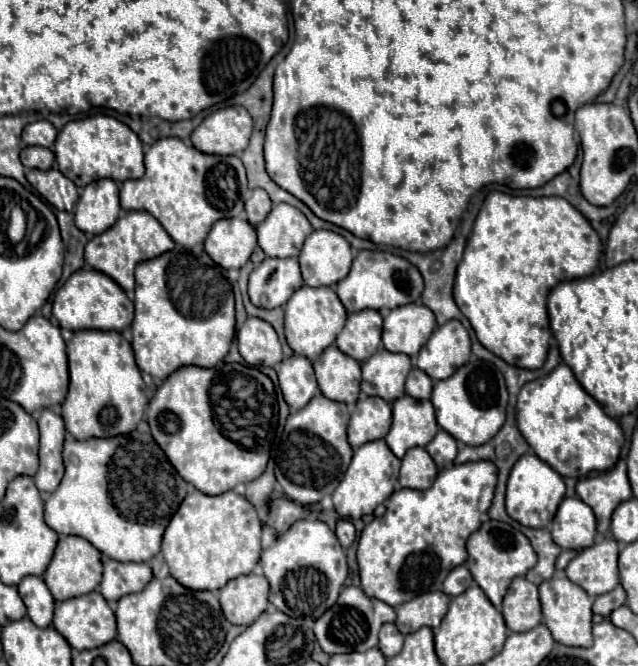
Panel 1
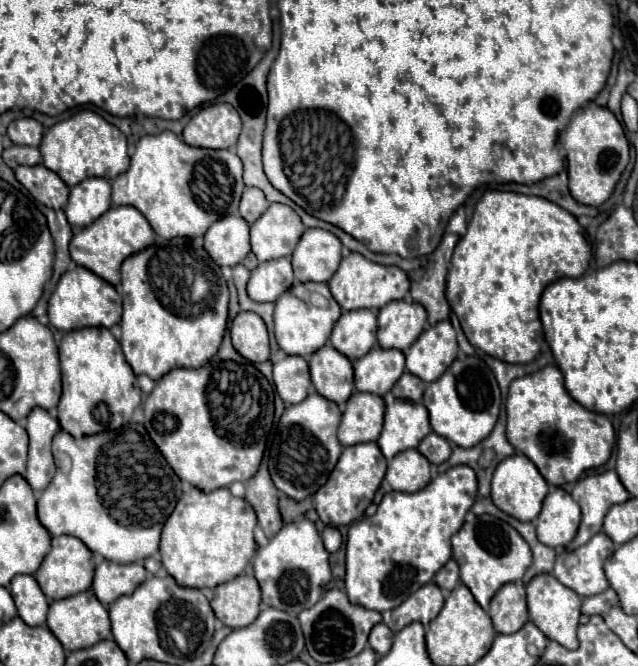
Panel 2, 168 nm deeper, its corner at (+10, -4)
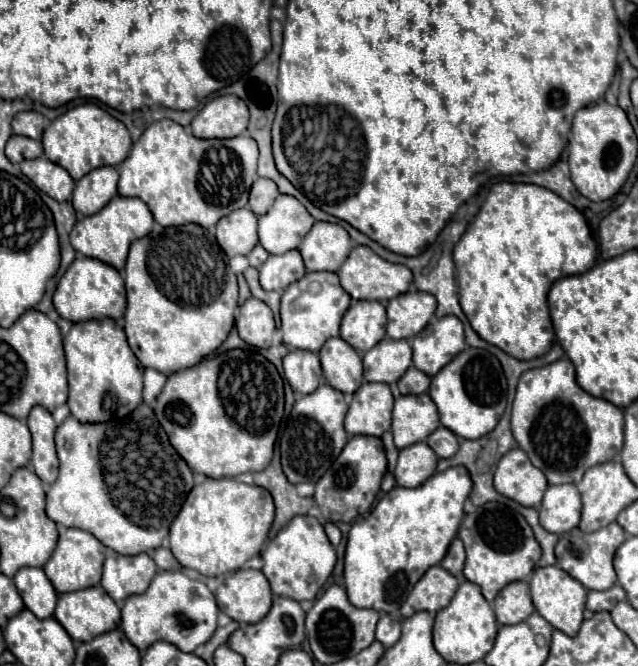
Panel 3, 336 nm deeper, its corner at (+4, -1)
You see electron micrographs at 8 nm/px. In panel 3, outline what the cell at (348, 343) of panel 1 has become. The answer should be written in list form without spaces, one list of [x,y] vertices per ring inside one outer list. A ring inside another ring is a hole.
[[[354,301],[346,311],[340,337],[358,353],[366,353],[386,337],[386,309],[380,301]]]

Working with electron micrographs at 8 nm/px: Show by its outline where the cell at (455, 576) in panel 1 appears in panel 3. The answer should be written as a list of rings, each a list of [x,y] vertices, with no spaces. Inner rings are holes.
[[[454,539],[444,561],[440,563],[448,573],[452,573],[454,577],[460,577],[462,575],[462,565],[464,565],[464,559],[466,559],[466,553],[464,553],[464,545],[460,539]]]

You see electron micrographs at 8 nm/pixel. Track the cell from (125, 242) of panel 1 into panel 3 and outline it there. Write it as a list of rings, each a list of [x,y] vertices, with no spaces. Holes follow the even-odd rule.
[[[116,195],[96,215],[82,217],[74,225],[74,229],[70,233],[70,243],[78,253],[92,257],[92,259],[98,259],[98,261],[122,271],[126,265],[130,243],[136,241],[138,237],[146,237],[146,233],[152,231],[152,225],[154,225],[154,217],[142,199],[138,199],[138,197],[128,199],[128,197]]]

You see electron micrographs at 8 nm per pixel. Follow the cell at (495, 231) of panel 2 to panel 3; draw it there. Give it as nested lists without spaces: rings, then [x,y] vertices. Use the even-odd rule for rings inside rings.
[[[496,183],[496,185],[492,185],[486,201],[482,203],[476,219],[468,225],[466,233],[460,237],[460,241],[454,247],[455,281],[459,289],[460,307],[466,313],[472,329],[484,341],[488,341],[490,345],[500,347],[504,353],[508,353],[508,355],[512,355],[516,359],[524,359],[524,361],[536,359],[536,357],[544,355],[550,349],[552,339],[554,339],[554,329],[552,329],[552,321],[550,321],[550,313],[548,313],[548,303],[546,303],[546,295],[548,295],[550,285],[556,279],[560,279],[560,277],[586,273],[594,265],[594,261],[596,261],[596,241],[592,239],[592,233],[590,233],[590,227],[588,227],[584,215],[574,205],[566,203],[562,197],[558,197],[550,189],[544,189],[544,187],[538,187],[538,185],[528,185],[528,183]]]

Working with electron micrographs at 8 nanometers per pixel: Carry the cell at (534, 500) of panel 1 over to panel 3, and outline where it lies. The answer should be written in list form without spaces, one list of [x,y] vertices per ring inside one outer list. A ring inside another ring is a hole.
[[[516,447],[498,461],[494,487],[498,493],[524,507],[538,507],[542,493],[548,489],[548,481],[544,473],[530,463],[528,455]]]

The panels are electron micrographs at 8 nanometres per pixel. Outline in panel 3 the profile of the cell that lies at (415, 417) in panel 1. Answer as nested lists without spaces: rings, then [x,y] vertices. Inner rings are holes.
[[[402,395],[394,403],[392,417],[392,435],[396,449],[410,447],[418,441],[426,441],[426,437],[440,427],[438,411],[434,401],[422,395]]]

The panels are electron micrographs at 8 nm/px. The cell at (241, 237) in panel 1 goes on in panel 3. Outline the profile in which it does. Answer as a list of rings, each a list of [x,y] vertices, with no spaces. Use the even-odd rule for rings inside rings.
[[[244,207],[222,217],[216,225],[216,241],[228,257],[248,255],[258,243],[256,215]]]

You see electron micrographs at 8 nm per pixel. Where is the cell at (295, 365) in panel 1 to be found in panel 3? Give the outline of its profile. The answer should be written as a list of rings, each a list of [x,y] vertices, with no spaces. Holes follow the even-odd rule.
[[[290,351],[284,357],[284,375],[292,391],[300,395],[312,393],[322,383],[322,369],[320,369],[318,353]]]

